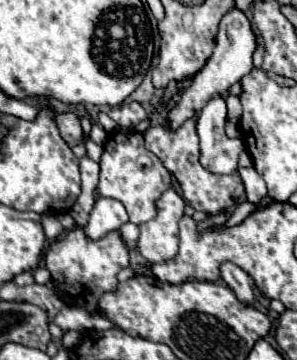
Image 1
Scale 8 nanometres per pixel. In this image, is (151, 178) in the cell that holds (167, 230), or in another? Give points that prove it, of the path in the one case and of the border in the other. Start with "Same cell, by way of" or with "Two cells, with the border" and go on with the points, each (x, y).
Two cells, with the border (139, 226), (156, 217), (158, 214), (156, 201), (162, 197), (164, 191), (173, 188)

